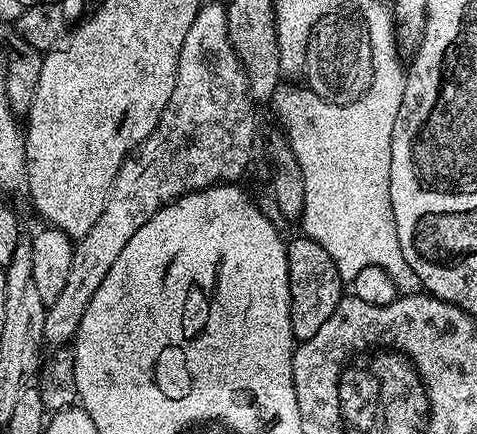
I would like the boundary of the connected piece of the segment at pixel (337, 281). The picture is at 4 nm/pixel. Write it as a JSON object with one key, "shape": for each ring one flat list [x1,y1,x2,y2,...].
{"shape":[[298,235,286,244,287,271,289,272,289,294,291,295,291,331,298,342,311,339,327,319,331,311,341,302,343,282,341,272,335,267,335,259,327,255,324,247,319,247,315,239]]}

